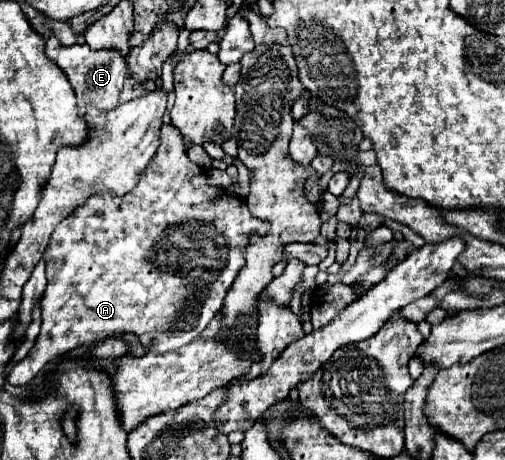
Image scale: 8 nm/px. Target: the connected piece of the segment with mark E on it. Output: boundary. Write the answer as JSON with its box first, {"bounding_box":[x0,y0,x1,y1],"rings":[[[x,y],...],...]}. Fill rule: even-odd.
{"bounding_box":[45,35,127,115],"rings":[[[53,35],[45,43],[45,55],[65,73],[69,79],[75,95],[77,95],[77,107],[79,115],[85,115],[85,107],[93,105],[99,109],[115,109],[119,103],[119,93],[123,89],[123,81],[127,75],[125,59],[117,51],[91,51],[87,45],[71,45],[63,47]],[[83,103],[83,109],[81,105]]]}

